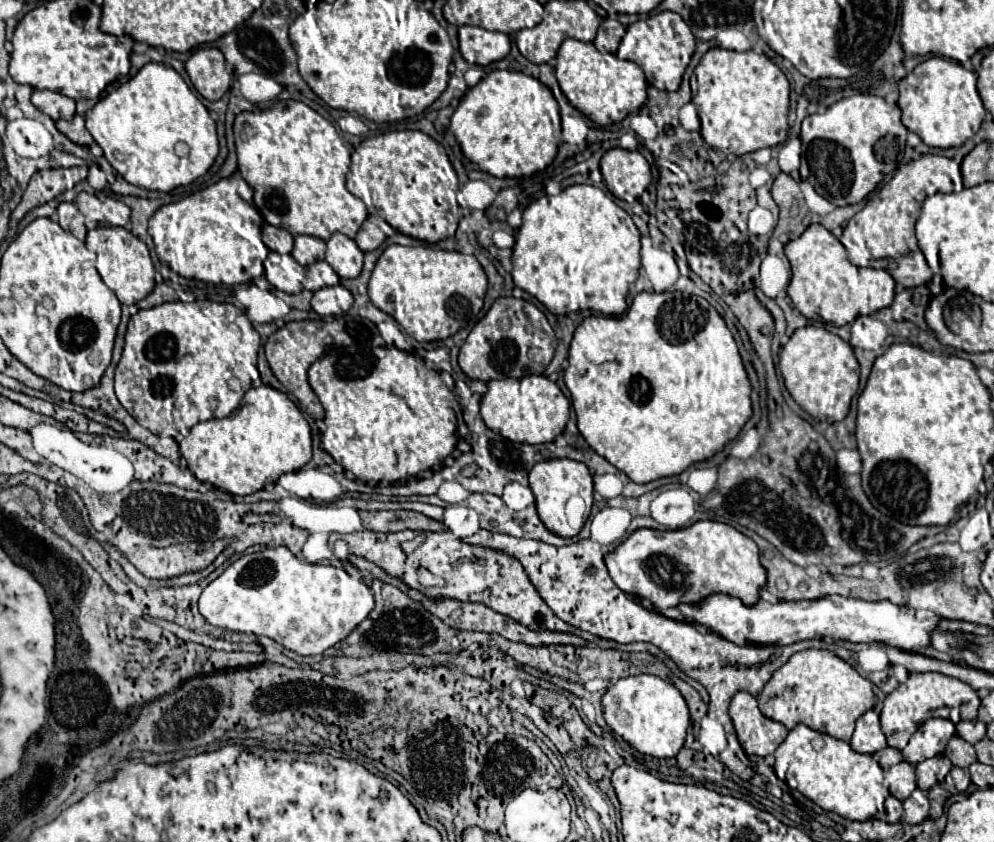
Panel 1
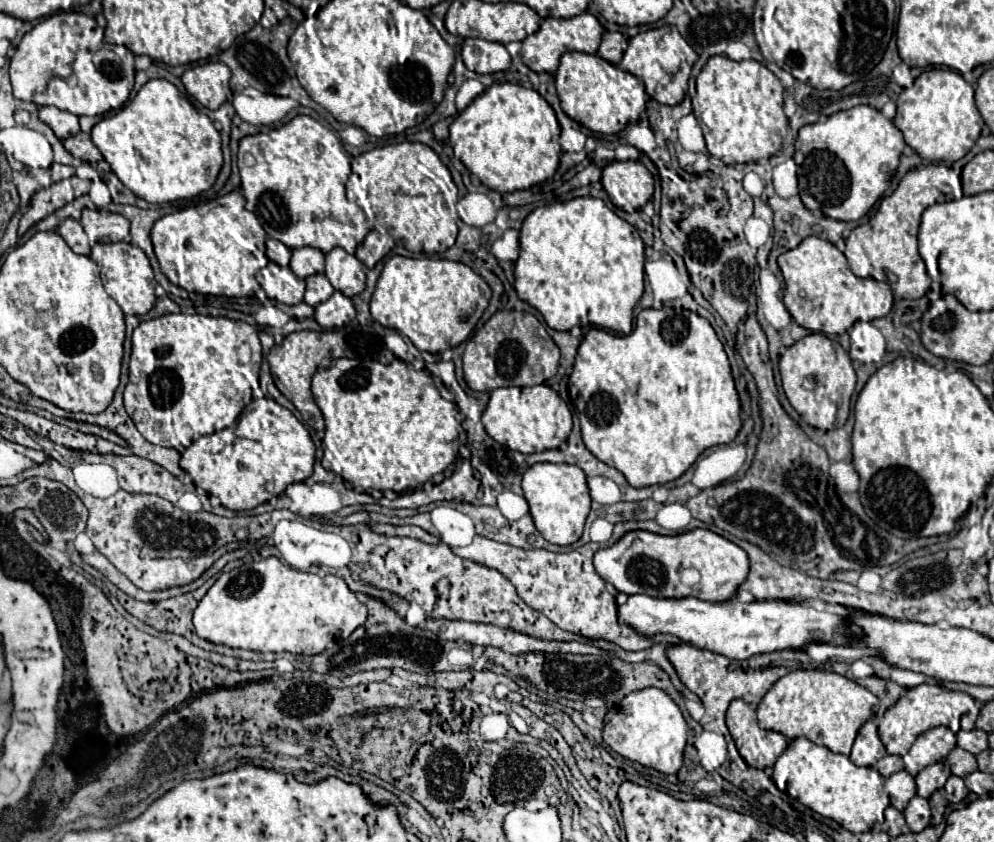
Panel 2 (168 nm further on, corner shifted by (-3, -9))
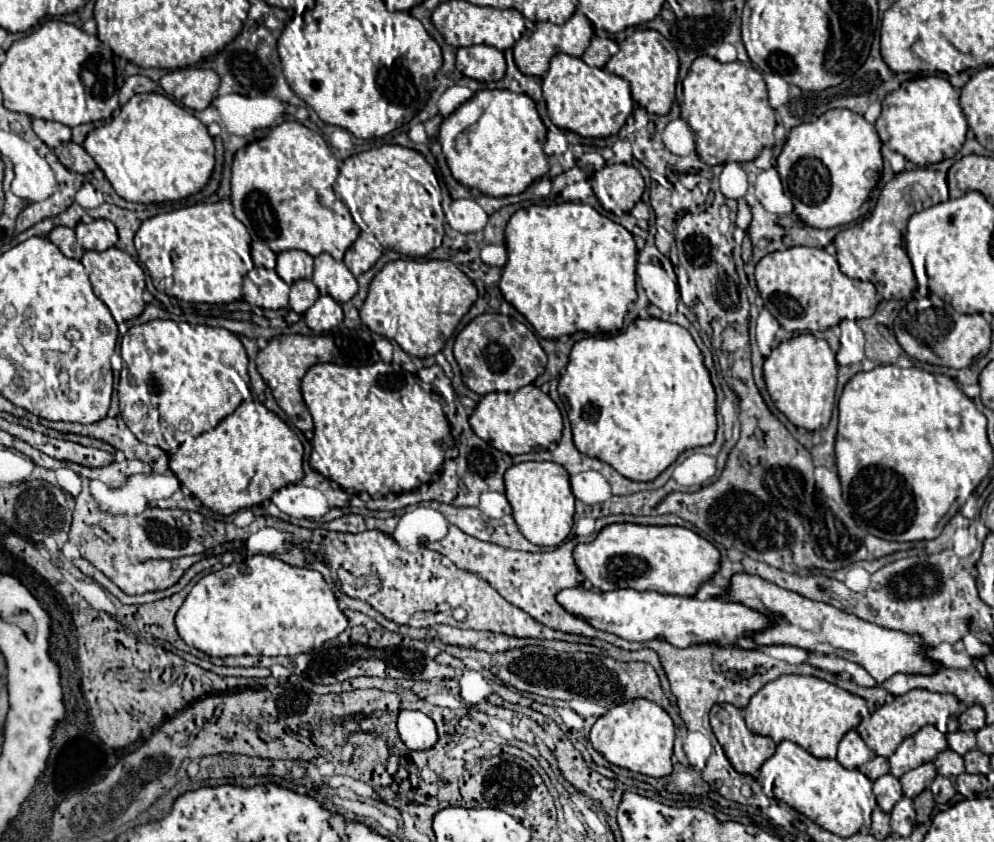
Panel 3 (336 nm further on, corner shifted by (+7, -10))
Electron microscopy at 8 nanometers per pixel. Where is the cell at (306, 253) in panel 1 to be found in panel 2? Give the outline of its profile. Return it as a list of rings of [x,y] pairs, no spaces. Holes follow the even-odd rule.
[[[300,247],[300,249],[294,249],[294,251],[292,251],[290,269],[292,269],[300,279],[306,279],[306,277],[310,277],[310,275],[324,273],[324,259],[326,259],[326,255],[320,253],[320,249]]]

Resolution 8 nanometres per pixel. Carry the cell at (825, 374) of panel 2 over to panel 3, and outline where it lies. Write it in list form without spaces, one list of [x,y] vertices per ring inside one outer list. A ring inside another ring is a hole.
[[[800,334],[780,342],[780,346],[764,360],[764,380],[774,406],[794,426],[810,432],[822,430],[830,422],[836,394],[836,372],[838,364],[828,342],[812,334]]]

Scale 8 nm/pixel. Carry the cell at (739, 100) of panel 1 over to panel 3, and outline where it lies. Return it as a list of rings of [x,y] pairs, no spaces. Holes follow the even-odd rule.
[[[700,56],[692,62],[682,88],[681,117],[694,130],[696,152],[706,164],[748,162],[762,148],[774,146],[776,116],[768,104],[764,78],[754,68],[746,68],[740,62],[722,64],[710,56]]]

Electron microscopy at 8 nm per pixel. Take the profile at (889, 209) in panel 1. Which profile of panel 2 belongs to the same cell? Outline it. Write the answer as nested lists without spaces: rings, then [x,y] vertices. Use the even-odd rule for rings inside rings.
[[[926,165],[904,175],[890,197],[884,197],[868,223],[858,225],[846,239],[846,259],[854,275],[872,277],[890,285],[894,295],[902,299],[920,299],[930,289],[926,265],[918,253],[918,227],[924,209],[934,203],[959,200],[963,197],[961,178],[946,165]]]

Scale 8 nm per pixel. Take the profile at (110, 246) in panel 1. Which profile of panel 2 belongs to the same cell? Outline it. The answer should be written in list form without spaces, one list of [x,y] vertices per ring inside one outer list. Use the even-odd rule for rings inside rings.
[[[120,241],[120,243],[96,243],[92,247],[90,259],[96,261],[100,267],[100,275],[102,275],[102,283],[104,283],[106,293],[116,299],[116,303],[122,307],[122,311],[126,315],[144,315],[154,307],[154,303],[156,303],[156,295],[154,295],[156,279],[154,279],[150,261],[140,247],[136,247],[132,243],[124,243],[124,241]]]

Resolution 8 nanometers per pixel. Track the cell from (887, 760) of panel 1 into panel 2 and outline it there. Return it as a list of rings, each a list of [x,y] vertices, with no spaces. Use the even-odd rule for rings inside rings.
[[[886,755],[884,759],[878,761],[876,769],[880,771],[882,777],[890,777],[892,773],[898,773],[904,769],[904,763],[902,763],[902,757],[900,755]]]

